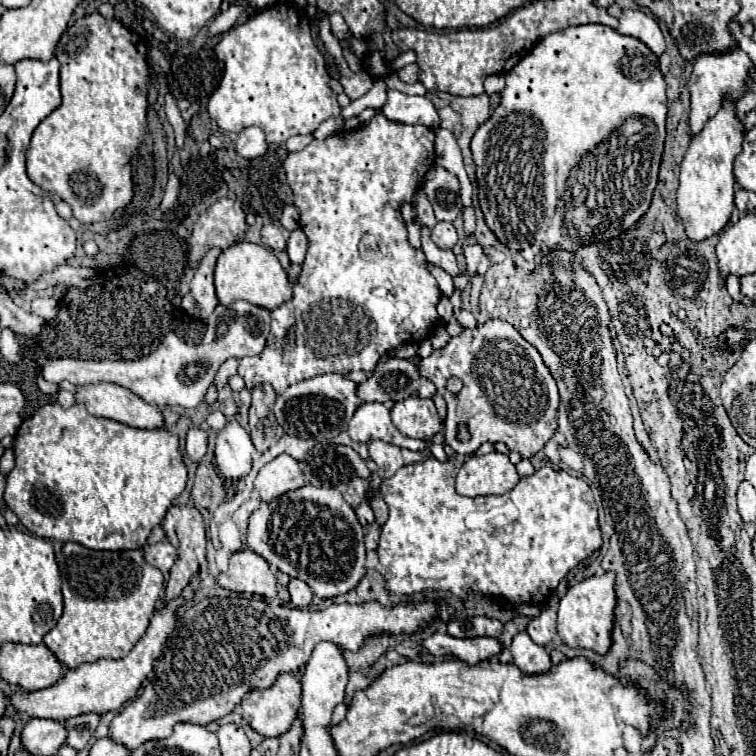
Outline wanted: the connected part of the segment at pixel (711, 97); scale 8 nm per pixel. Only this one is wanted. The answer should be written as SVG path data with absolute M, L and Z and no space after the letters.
M736 45L730 47L726 53L700 53L694 61L694 71L688 79L688 89L692 95L692 111L690 111L690 129L692 135L702 131L702 125L718 111L722 103L722 93L728 93L734 99L740 99L746 91L748 69L752 67L750 57Z

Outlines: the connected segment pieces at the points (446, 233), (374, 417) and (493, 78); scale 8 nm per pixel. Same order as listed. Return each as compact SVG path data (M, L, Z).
M436 223L432 229L432 241L440 247L440 249L452 249L458 241L456 229L452 223Z
M364 403L356 409L352 421L348 423L348 435L352 441L370 443L382 439L386 443L406 447L410 451L424 451L426 443L420 439L404 437L390 421L390 411L382 403Z
M490 75L486 81L484 81L484 89L486 93L494 95L494 93L500 93L504 89L504 75Z

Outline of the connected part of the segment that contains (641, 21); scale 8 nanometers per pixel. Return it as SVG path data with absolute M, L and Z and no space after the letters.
M622 9L620 15L618 33L638 37L642 43L646 43L656 55L662 55L666 49L664 35L652 15L646 15L640 9Z

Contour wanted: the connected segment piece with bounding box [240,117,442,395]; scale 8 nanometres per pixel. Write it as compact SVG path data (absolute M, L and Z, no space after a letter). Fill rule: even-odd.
M374 117L374 121L370 121L370 125L364 125L362 129L356 129L356 131L340 131L336 135L322 139L322 141L314 139L306 149L302 149L298 153L290 153L286 157L286 161L284 161L286 179L294 191L294 205L300 211L300 227L306 233L310 247L308 247L306 259L302 263L302 273L298 277L298 281L292 285L292 299L272 311L272 327L276 327L272 331L272 341L270 341L270 337L266 339L262 353L258 353L254 357L240 359L240 377L244 379L248 391L254 391L254 387L258 387L258 385L270 385L276 391L276 395L282 395L286 391L286 387L290 387L290 383L292 383L292 379L290 379L292 365L294 365L294 381L296 383L324 375L324 373L350 373L350 371L358 371L358 369L374 369L380 355L388 353L390 349L394 349L402 343L404 345L422 343L434 331L434 327L438 325L436 305L438 305L442 293L438 289L436 279L424 267L424 261L426 261L424 253L410 247L406 223L400 213L400 207L404 203L412 203L412 197L418 191L418 185L424 181L424 175L430 171L432 165L434 165L434 131L424 125L402 125L402 123L386 121L386 117ZM364 309L372 309L372 317L368 317Z

